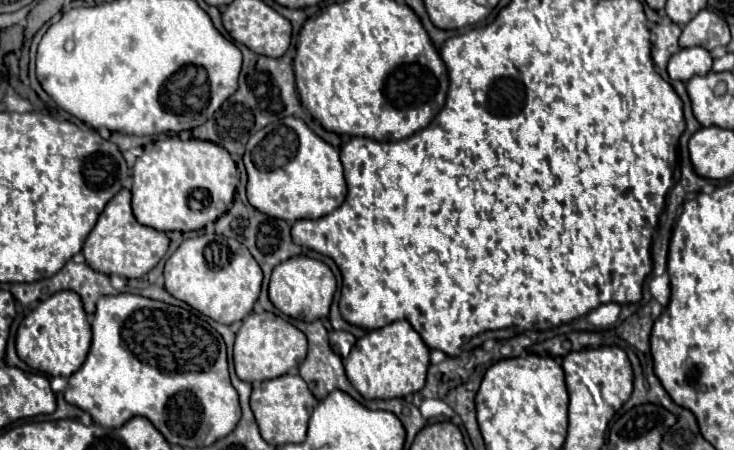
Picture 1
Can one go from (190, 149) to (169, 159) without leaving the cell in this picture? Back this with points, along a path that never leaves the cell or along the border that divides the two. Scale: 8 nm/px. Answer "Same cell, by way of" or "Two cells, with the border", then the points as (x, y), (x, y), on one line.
Same cell, by way of (187, 157)

